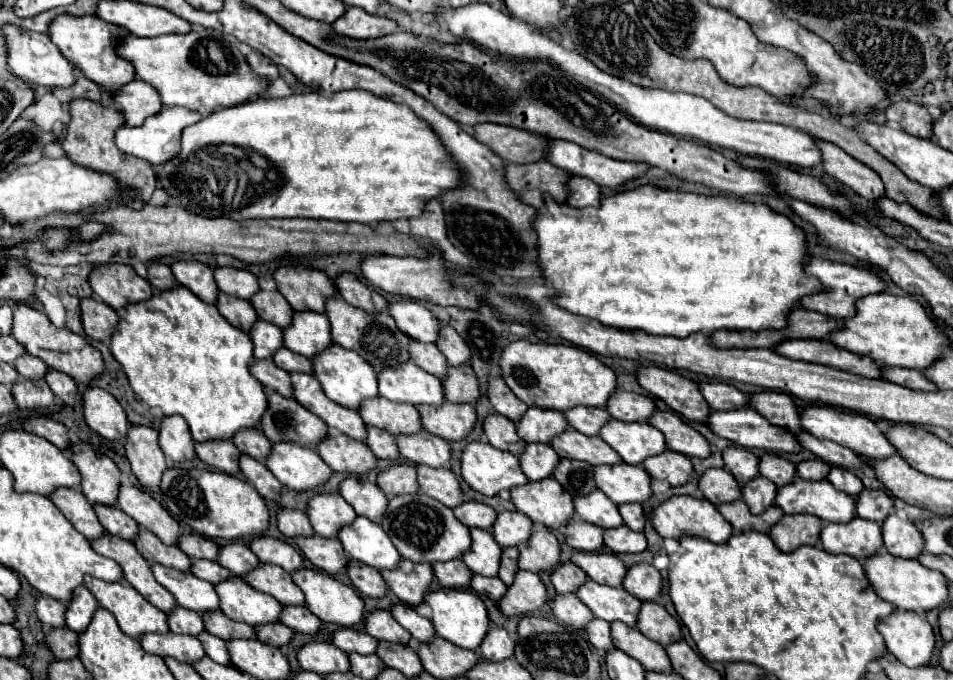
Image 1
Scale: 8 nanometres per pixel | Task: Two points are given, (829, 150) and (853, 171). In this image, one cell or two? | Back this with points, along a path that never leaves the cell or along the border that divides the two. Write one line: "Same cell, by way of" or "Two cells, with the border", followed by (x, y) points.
Same cell, by way of (847, 163)

